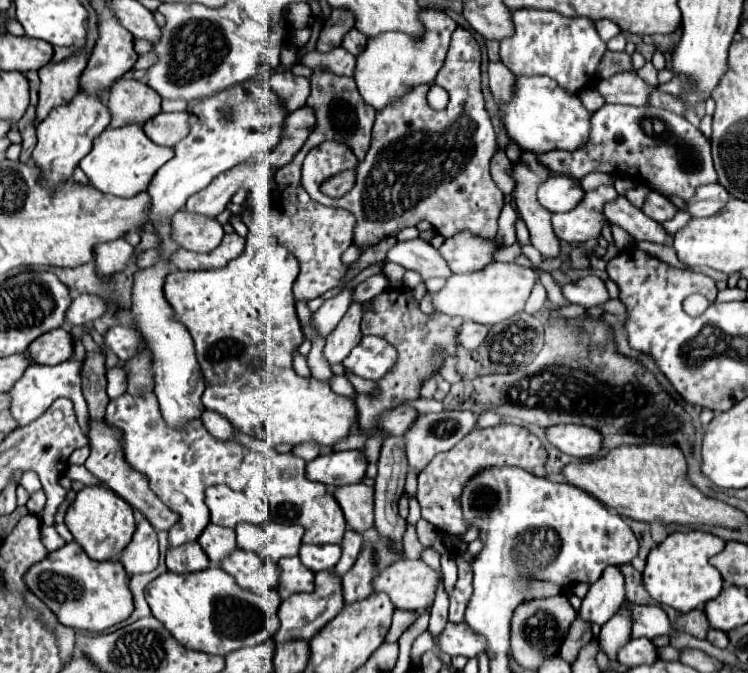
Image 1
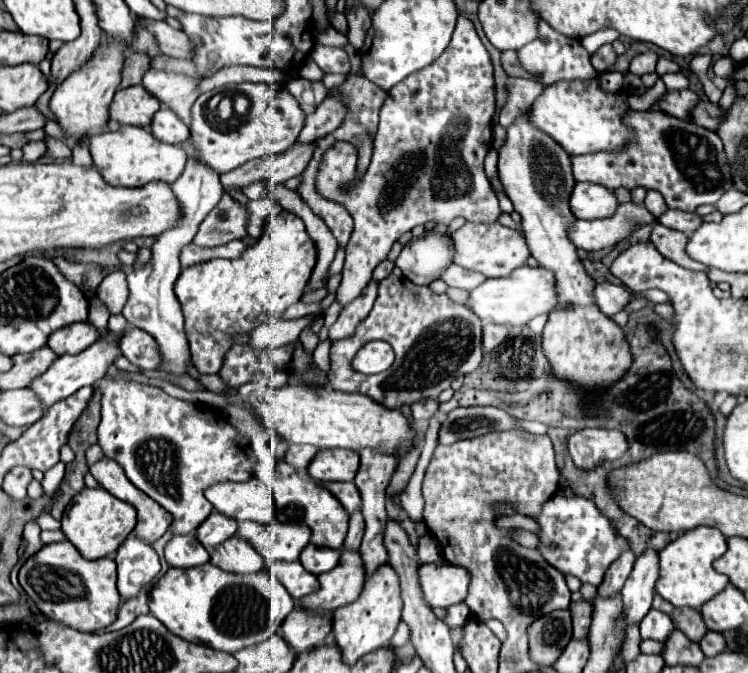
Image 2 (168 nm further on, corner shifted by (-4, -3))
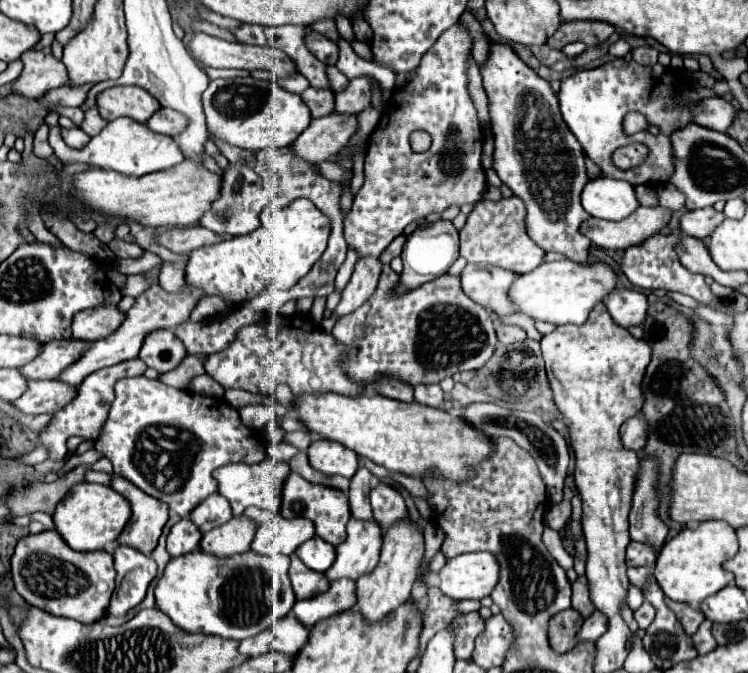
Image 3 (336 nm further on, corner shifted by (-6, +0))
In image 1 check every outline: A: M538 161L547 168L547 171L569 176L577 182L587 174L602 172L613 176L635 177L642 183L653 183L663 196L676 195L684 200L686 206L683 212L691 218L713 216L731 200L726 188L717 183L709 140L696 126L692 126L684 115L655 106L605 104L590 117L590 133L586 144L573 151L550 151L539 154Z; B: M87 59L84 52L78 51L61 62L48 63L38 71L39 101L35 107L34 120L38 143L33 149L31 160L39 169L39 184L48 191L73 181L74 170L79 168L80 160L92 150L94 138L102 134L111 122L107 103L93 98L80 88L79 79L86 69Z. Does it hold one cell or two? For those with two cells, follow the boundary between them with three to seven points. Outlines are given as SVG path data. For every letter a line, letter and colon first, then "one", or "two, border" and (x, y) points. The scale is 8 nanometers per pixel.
A: two, border (716, 183), (703, 184), (685, 201)
B: two, border (80, 88), (72, 99), (64, 105), (54, 107), (36, 126)

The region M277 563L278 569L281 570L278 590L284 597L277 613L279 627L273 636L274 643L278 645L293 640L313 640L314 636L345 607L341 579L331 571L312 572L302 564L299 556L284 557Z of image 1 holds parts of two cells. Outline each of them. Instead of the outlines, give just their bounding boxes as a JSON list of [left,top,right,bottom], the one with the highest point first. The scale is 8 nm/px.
[[277,556,315,596],[273,571,345,645]]

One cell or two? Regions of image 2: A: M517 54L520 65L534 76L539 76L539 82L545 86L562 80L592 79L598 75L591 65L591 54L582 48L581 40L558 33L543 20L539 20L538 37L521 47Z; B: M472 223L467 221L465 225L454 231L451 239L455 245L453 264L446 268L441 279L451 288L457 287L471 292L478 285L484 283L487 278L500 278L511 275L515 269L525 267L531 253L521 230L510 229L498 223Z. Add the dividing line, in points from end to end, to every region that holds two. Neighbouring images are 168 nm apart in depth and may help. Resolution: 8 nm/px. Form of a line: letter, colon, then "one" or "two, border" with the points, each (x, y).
A: one
B: two, border (453, 264), (480, 272), (486, 278)

